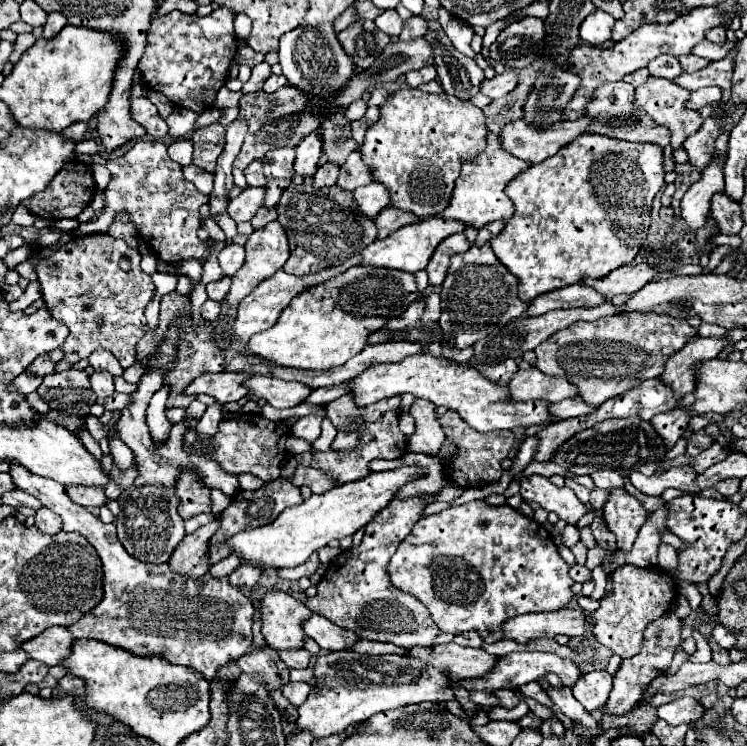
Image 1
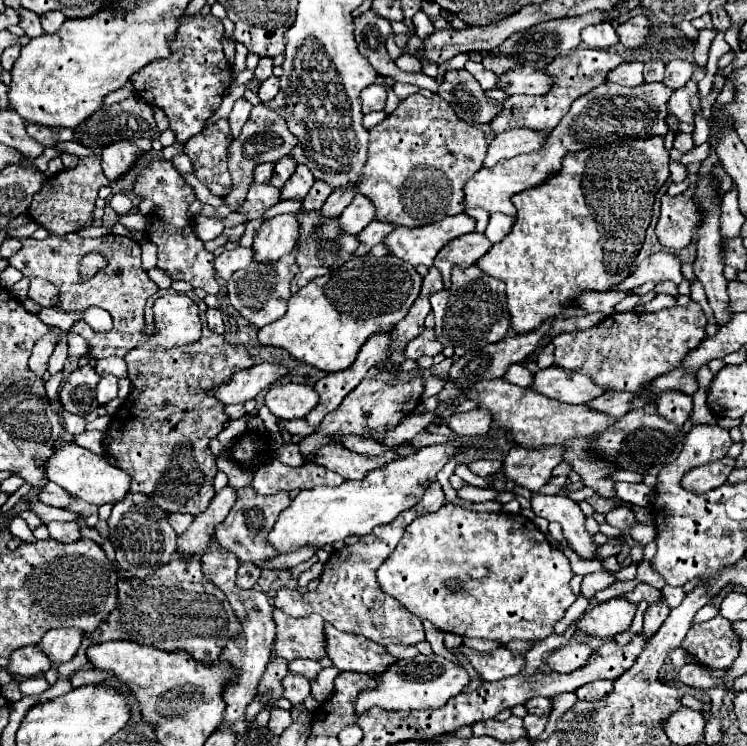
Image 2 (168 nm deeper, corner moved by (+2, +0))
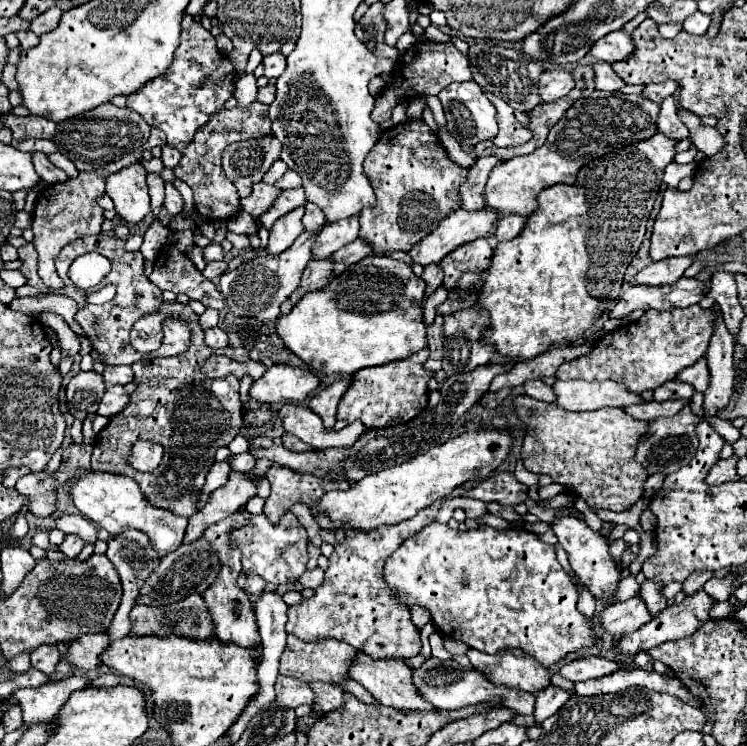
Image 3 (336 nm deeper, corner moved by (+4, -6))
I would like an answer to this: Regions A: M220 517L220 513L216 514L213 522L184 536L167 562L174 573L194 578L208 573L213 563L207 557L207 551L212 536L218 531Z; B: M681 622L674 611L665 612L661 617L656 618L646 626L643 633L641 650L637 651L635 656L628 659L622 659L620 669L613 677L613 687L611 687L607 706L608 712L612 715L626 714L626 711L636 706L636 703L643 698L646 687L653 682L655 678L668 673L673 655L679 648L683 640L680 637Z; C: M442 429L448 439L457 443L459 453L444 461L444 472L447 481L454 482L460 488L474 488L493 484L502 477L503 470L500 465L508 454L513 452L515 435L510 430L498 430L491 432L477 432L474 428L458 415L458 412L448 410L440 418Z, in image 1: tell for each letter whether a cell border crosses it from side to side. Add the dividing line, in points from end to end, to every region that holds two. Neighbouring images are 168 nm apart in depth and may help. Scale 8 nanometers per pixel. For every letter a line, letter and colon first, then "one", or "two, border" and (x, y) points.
A: one
B: one
C: one

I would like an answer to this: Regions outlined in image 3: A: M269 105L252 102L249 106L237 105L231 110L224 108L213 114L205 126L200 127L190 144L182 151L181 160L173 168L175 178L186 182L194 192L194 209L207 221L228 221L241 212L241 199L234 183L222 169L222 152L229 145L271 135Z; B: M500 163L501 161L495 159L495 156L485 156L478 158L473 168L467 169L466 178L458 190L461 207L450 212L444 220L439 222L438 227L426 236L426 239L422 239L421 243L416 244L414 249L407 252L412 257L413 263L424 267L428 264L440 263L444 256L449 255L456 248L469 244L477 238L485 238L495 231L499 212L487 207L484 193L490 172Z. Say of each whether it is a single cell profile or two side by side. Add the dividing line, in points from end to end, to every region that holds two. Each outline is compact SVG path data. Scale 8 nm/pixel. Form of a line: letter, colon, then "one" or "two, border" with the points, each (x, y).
A: one
B: two, border (461, 207), (469, 210), (487, 208)

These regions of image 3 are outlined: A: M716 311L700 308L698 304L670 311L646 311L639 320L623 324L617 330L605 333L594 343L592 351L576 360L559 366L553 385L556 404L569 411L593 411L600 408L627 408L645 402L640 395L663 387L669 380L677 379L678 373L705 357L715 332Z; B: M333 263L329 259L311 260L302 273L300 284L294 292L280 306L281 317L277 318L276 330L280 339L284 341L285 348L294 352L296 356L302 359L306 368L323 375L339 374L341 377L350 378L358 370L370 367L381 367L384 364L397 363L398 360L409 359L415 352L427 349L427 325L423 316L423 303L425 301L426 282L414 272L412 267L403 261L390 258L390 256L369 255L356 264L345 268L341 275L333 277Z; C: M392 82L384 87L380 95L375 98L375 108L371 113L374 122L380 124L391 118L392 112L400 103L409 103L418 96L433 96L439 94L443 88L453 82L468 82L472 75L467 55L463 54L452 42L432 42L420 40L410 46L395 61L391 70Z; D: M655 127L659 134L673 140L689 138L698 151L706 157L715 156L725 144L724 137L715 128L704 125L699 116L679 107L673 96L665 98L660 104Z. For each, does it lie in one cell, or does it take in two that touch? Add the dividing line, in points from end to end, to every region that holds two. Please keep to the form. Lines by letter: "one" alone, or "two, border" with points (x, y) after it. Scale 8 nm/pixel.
A: two, border (557, 379), (612, 380), (622, 382), (632, 391), (639, 394)
B: two, border (332, 276), (323, 288), (306, 293), (286, 315), (281, 316)
C: one
D: two, border (679, 107), (676, 113), (678, 119), (688, 132), (689, 137)

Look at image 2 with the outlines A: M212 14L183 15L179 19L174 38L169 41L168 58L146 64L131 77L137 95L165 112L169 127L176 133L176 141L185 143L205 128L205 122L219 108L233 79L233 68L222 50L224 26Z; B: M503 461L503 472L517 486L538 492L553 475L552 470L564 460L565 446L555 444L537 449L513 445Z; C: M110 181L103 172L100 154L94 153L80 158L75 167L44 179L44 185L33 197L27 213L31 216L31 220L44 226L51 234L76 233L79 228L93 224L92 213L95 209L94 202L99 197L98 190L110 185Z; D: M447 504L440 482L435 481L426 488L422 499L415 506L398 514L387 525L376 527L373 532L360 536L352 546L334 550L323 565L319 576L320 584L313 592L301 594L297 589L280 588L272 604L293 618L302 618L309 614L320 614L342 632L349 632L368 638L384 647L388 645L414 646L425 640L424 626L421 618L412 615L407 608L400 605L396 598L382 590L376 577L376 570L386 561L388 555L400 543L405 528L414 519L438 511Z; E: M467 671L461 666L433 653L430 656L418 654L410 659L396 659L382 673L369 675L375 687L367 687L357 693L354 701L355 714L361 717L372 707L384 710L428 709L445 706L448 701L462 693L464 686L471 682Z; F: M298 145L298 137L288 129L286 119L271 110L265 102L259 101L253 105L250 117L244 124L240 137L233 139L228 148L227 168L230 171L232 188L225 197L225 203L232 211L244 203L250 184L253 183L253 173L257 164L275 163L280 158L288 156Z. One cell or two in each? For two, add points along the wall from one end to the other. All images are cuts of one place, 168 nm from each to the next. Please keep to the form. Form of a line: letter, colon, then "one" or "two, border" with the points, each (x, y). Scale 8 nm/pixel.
A: one
B: one
C: one
D: one
E: one
F: one

